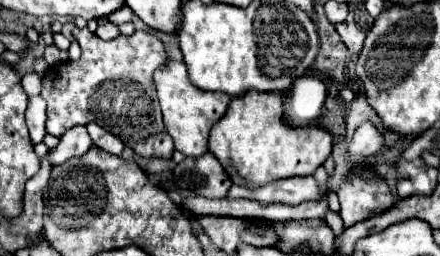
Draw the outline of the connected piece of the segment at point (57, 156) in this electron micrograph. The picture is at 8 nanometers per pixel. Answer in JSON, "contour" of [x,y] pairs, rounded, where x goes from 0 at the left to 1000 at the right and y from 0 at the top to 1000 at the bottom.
{"contour":[[[161,496],[139,527],[134,566],[120,590],[111,590],[111,629],[116,629],[116,645],[130,645],[161,613],[184,613],[189,598],[198,598],[202,574],[207,574],[207,535],[202,535],[198,504]]]}

